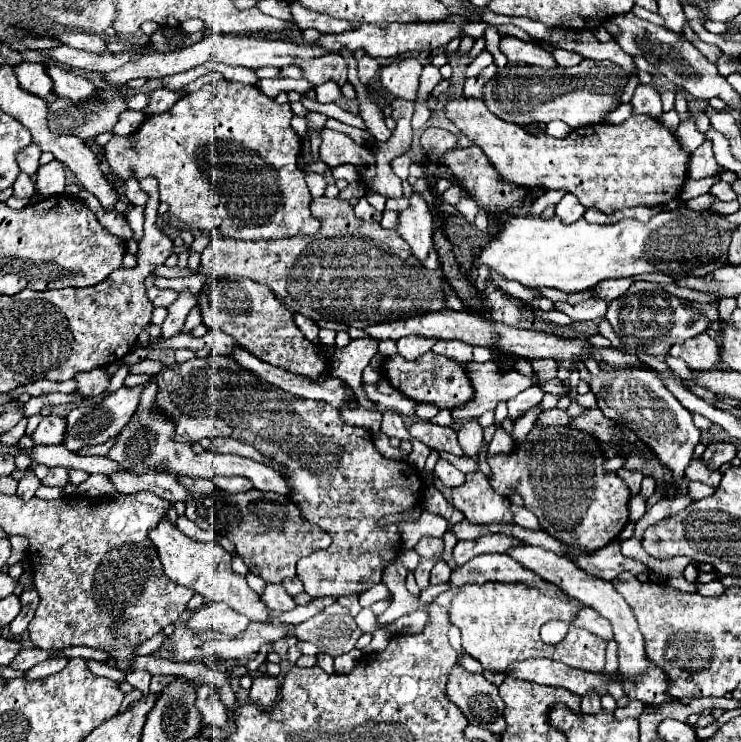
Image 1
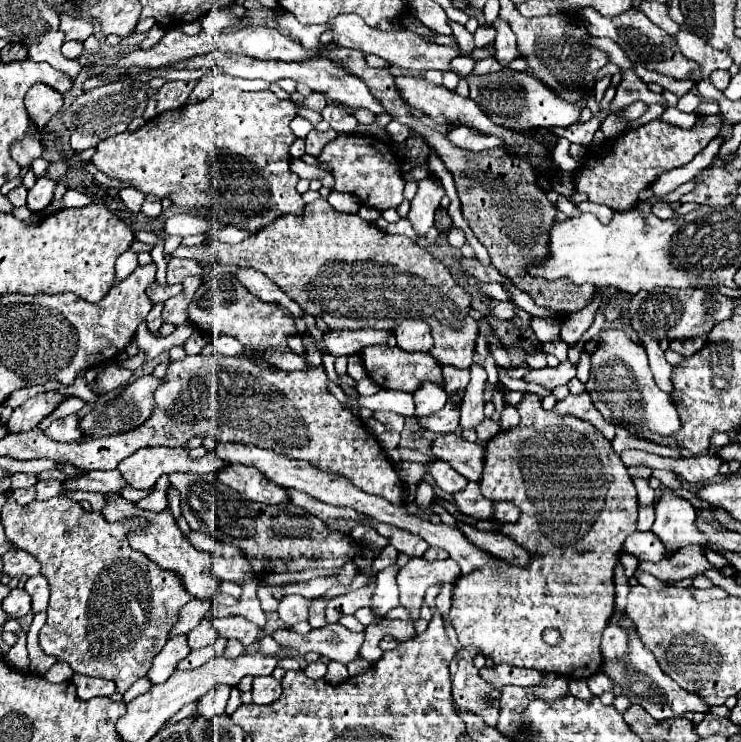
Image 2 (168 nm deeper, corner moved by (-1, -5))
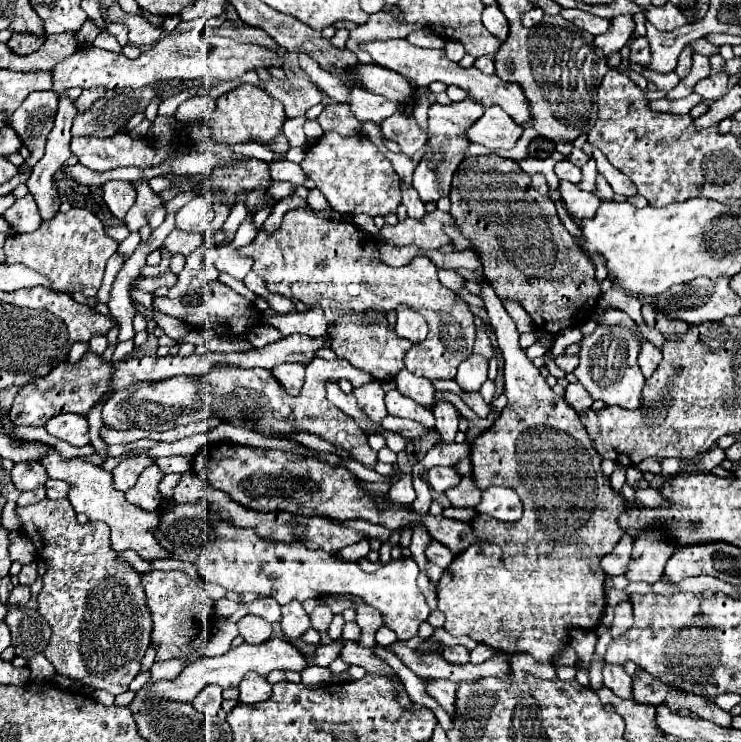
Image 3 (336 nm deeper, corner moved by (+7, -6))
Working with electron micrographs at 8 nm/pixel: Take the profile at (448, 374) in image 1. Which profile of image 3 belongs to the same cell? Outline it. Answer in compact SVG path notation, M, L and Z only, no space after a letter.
M357 314L339 318L329 330L329 346L339 356L373 374L375 380L391 380L403 368L403 356L411 348L409 340L397 338L393 328L389 328L387 318L375 322L363 322Z

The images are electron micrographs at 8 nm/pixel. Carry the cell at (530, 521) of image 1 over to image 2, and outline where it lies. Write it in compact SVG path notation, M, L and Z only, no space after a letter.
M501 501L501 503L495 503L495 519L503 523L515 523L519 519L519 511L513 503Z

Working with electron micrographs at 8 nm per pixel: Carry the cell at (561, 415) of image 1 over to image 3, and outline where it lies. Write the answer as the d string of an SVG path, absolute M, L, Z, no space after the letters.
M579 382L569 384L569 386L565 388L565 400L567 400L567 404L571 404L571 408L573 408L575 412L585 412L585 410L591 408L591 404L593 404L591 394L589 394Z

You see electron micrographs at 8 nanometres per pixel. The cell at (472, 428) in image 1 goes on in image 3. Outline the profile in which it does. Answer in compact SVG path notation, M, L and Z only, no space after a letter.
M473 354L471 358L467 358L463 364L459 364L459 372L455 382L469 392L477 392L483 382L487 380L487 360L479 354Z

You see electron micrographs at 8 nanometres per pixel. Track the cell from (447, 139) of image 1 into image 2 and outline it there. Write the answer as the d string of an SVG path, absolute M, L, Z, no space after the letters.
M455 127L447 133L447 139L459 147L459 149L467 149L467 151L483 151L483 149L493 149L499 147L499 139L491 137L491 135L479 135L475 131L471 131L469 127Z

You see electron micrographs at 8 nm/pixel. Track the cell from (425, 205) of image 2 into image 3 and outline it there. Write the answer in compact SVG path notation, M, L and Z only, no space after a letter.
M465 98L457 104L433 104L429 108L429 120L427 120L427 136L429 136L429 148L425 150L421 162L415 168L413 174L413 188L419 192L423 202L437 202L443 196L449 196L451 190L451 178L459 164L465 160L465 152L469 148L467 130L483 116L483 106L475 102L473 98Z

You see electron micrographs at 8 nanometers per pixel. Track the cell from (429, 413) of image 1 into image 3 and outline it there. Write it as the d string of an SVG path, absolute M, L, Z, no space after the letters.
M399 370L397 374L395 374L395 382L397 382L397 386L399 386L399 392L403 392L405 396L409 396L409 398L413 398L415 402L419 402L419 404L431 404L433 402L433 392L435 392L435 388L433 388L433 384L429 382L429 380L425 380L425 378L419 378L419 376L415 376L415 374L411 374L409 370Z

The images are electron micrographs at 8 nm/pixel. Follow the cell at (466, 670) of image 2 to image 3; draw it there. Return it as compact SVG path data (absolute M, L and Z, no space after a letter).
M449 646L449 648L443 648L441 650L441 656L449 662L455 662L455 664L465 664L469 662L469 650L465 646Z

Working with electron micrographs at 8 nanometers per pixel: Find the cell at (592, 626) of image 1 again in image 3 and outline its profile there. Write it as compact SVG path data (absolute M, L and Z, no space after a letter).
M605 664L603 668L603 684L613 690L615 696L619 698L633 698L633 680L625 674L623 666L611 666Z

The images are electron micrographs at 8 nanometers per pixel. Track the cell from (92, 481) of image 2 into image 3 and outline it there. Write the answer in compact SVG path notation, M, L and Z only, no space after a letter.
M47 480L47 484L45 484L45 490L47 490L47 498L49 500L57 500L57 498L65 498L67 496L67 492L69 492L69 486L65 484L65 482L61 482L61 480Z

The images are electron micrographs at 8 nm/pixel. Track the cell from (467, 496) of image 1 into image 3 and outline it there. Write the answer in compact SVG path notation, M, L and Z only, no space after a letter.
M463 476L457 486L453 486L451 490L445 492L445 496L449 498L451 506L459 506L459 508L471 506L471 508L475 508L481 500L481 490L477 488L477 484L473 482L471 476Z

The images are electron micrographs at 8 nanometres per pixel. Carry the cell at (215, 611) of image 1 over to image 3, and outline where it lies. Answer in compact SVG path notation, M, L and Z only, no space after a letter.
M255 614L241 618L237 624L239 624L239 632L247 644L263 644L273 634L273 626Z

